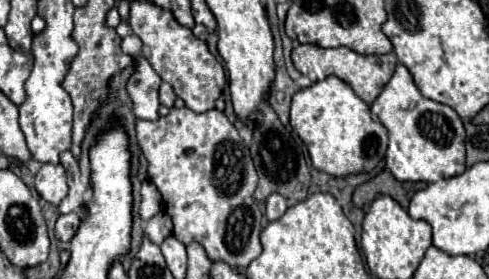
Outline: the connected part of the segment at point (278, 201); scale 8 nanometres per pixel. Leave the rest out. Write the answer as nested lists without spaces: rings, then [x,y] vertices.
[[[271,194],[265,204],[267,204],[265,216],[267,216],[269,222],[281,218],[281,214],[285,214],[285,210],[287,210],[287,200],[281,194]]]

